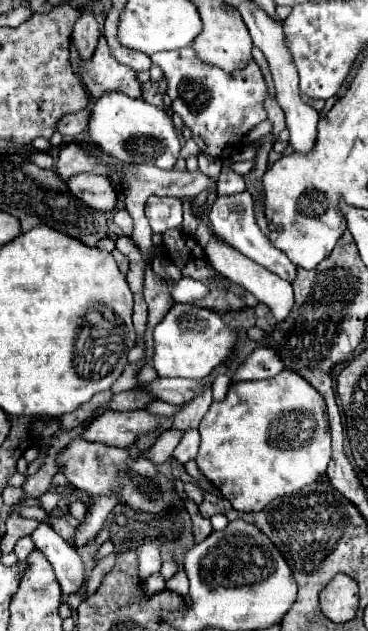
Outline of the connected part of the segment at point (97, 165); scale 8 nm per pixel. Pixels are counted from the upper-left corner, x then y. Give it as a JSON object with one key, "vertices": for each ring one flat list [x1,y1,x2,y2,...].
{"vertices":[[64,143,58,151,58,161,56,161,56,173,62,179,70,179,76,173,98,173,98,175,112,175,112,167,90,157,84,153,76,143]]}

